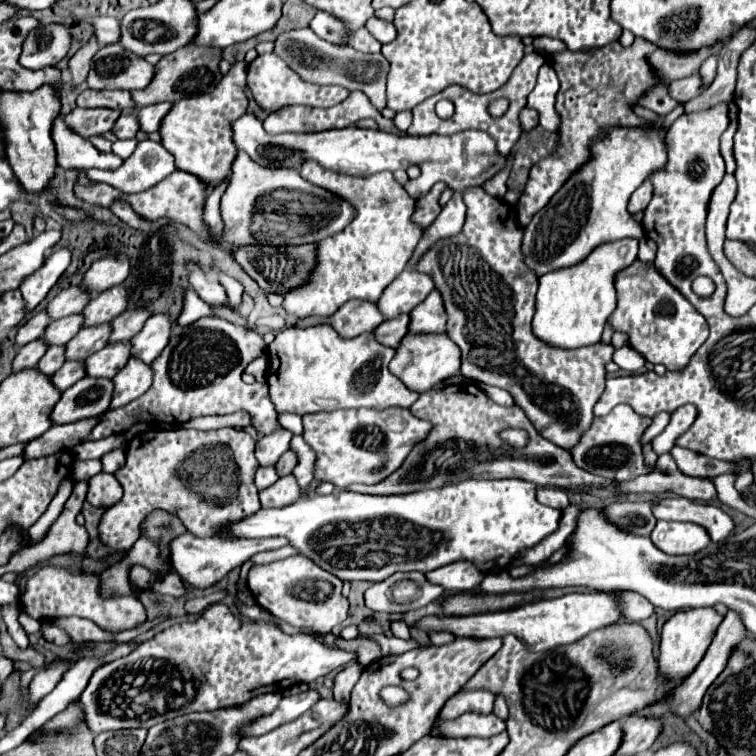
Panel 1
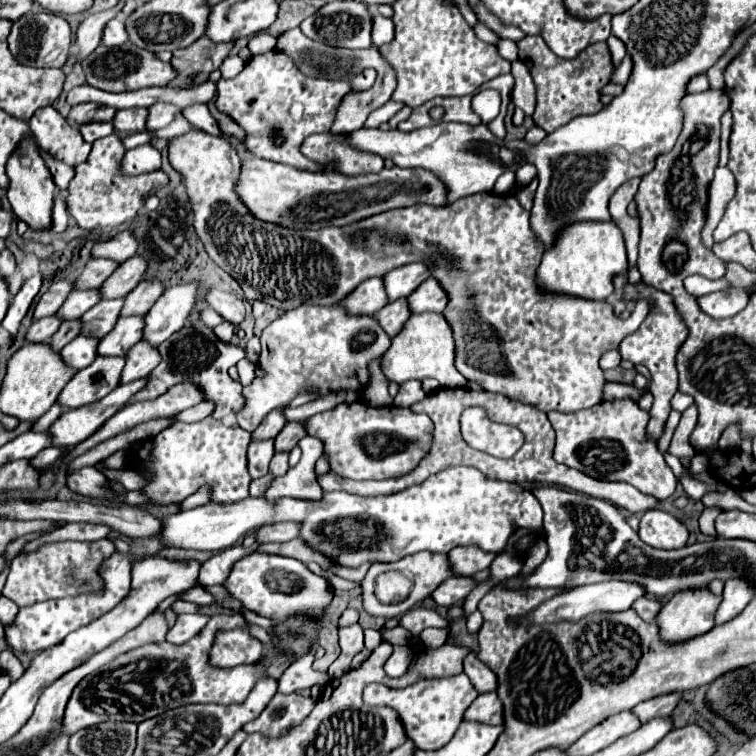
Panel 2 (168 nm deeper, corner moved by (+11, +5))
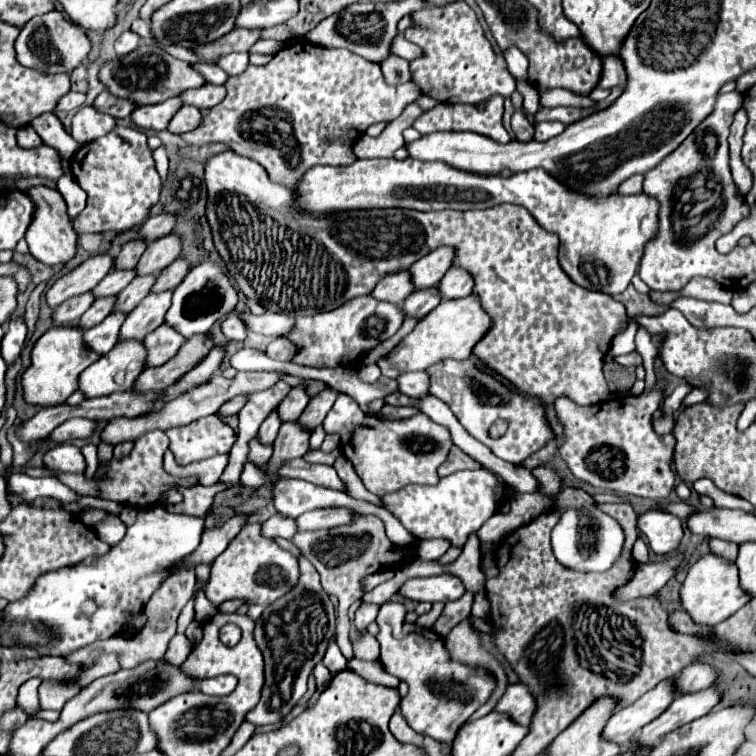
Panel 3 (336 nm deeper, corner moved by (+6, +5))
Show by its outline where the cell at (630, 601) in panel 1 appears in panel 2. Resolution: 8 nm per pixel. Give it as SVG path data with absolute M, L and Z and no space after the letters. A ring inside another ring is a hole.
M642 597L642 599L636 599L632 603L632 609L644 619L644 621L650 621L654 623L658 611L660 611L660 603L656 599L650 599L650 597Z

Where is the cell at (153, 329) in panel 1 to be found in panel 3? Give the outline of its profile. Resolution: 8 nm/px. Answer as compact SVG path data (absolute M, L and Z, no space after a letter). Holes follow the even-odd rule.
M207 261L207 263L195 265L187 273L187 277L175 287L173 305L169 307L165 321L171 327L177 327L177 331L181 331L181 335L185 335L185 339L189 339L195 333L207 333L219 319L223 319L225 315L235 311L237 303L239 303L237 289L231 285L229 275L223 273L221 265Z

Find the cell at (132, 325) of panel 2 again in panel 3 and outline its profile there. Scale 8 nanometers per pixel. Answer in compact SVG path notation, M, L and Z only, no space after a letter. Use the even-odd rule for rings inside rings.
M171 291L149 293L133 313L127 315L121 327L121 339L143 339L149 331L157 329L165 321L165 313L171 303Z

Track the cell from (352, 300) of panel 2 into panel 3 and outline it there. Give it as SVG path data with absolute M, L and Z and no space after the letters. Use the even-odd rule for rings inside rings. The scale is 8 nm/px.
M397 271L393 275L385 275L377 287L373 289L373 297L381 299L381 301L389 301L395 305L403 305L403 299L409 297L415 291L413 281L411 281L411 273L409 271Z

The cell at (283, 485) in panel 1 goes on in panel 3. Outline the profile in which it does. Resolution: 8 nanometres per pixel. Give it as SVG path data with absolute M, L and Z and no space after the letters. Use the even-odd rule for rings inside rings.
M297 421L283 423L279 429L279 435L273 443L275 451L273 451L271 461L283 463L285 459L303 457L309 451L309 437L311 437L311 431L307 431Z

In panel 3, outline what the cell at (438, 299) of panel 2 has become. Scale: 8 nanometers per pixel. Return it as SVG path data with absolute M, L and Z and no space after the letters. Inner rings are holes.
M453 267L441 279L439 291L443 293L443 299L457 299L457 297L469 295L473 291L473 285L475 285L475 281L467 269Z

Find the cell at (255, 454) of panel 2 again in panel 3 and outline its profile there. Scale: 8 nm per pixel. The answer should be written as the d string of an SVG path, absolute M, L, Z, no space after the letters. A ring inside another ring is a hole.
M273 409L273 411L267 415L267 419L263 421L263 425L261 425L257 437L259 437L263 443L273 443L273 439L277 437L279 427L281 427L281 419L279 419L277 409Z

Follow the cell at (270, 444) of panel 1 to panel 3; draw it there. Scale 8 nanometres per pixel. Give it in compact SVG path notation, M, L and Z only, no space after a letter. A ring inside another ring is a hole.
M297 385L289 391L289 395L279 403L279 415L283 421L297 421L299 415L303 413L303 409L309 403L309 393L305 389L305 385Z

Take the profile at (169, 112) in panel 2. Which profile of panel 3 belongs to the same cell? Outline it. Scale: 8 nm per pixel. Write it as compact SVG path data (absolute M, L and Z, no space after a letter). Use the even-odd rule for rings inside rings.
M185 105L181 107L181 111L171 119L169 123L169 131L175 133L175 135L181 135L181 133L187 133L187 131L193 131L201 125L203 121L203 113L197 109L197 107L191 107L191 105Z

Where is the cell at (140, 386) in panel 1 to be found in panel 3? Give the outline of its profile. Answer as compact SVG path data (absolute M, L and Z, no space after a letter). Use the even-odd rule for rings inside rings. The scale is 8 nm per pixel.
M163 323L145 337L147 345L147 367L157 367L177 355L185 337L171 325Z

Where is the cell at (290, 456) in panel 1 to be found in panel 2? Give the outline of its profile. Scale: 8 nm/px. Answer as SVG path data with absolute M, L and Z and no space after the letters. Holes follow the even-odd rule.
M286 423L284 429L280 431L280 435L274 439L274 451L282 453L282 451L290 451L296 447L296 443L306 435L304 427L300 427L300 423Z

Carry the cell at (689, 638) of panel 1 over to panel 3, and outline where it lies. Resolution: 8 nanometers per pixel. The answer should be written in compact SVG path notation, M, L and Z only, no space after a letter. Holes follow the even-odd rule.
M705 555L697 563L691 565L687 579L681 587L681 603L685 611L693 617L693 621L703 625L717 625L725 619L729 619L735 611L739 611L751 597L741 589L739 585L739 571L737 565L719 557L719 555Z

